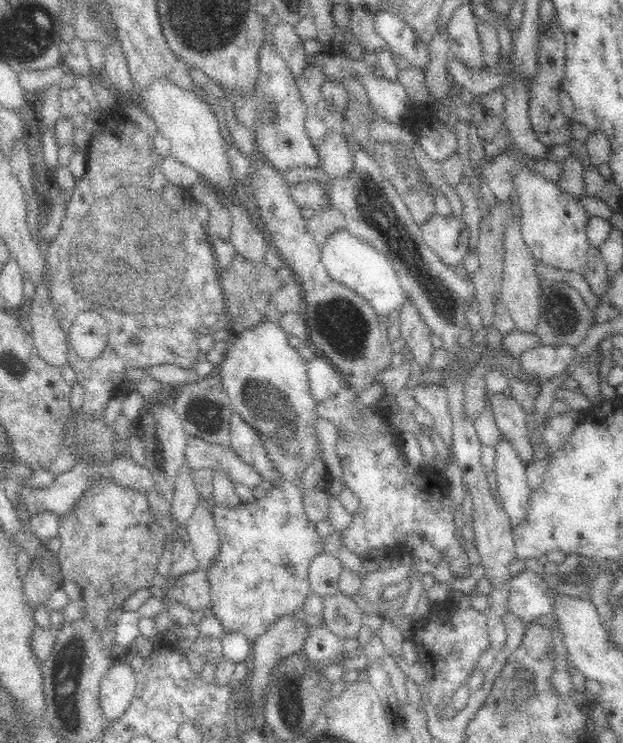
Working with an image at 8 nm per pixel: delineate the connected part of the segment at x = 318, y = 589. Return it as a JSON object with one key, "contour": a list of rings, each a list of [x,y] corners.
{"contour":[[[324,551],[318,553],[308,566],[310,591],[322,599],[339,593],[337,584],[340,566],[338,558]]]}

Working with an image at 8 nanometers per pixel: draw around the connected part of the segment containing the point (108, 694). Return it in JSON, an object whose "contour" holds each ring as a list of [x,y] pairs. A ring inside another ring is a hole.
{"contour":[[[116,659],[99,684],[99,703],[107,723],[124,714],[134,699],[137,682],[136,672],[128,660]]]}

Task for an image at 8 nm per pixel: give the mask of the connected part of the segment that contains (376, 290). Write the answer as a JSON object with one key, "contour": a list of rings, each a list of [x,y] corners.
{"contour":[[[338,227],[326,238],[320,250],[320,258],[332,280],[346,285],[346,288],[366,298],[376,313],[390,315],[403,306],[405,292],[391,260],[365,240],[354,236],[345,227]]]}

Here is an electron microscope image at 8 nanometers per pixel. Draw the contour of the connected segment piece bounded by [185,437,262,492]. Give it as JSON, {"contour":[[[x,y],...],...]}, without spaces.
{"contour":[[[188,437],[185,458],[190,469],[220,471],[222,475],[228,477],[232,485],[242,484],[252,492],[262,482],[262,477],[250,466],[247,466],[231,448],[215,446],[199,437]]]}

